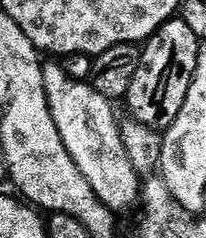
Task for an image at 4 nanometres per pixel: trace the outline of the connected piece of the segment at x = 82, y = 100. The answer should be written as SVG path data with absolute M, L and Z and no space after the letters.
M55 64L43 66L45 95L49 99L49 111L57 123L57 129L61 131L66 150L73 155L73 161L85 179L89 179L89 185L93 187L99 201L105 203L112 213L122 215L126 209L134 205L136 208L141 201L141 173L133 167L129 151L125 151L121 121L115 118L116 106L86 80L71 78L62 64Z

